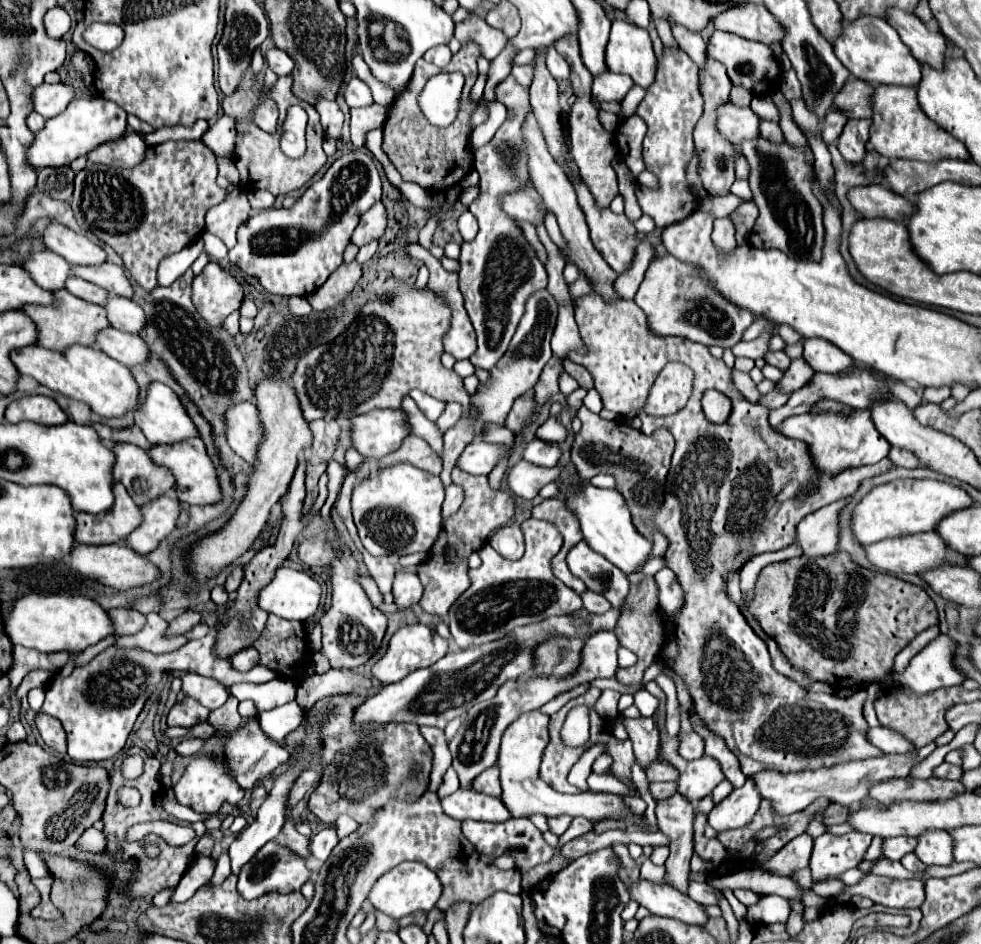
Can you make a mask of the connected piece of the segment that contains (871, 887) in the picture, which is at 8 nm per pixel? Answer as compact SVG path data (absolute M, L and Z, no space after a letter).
M866 875L858 885L848 887L848 893L840 895L840 903L848 903L852 895L870 897L874 903L892 909L906 909L906 907L920 907L924 903L924 881L908 879L898 881L890 877Z

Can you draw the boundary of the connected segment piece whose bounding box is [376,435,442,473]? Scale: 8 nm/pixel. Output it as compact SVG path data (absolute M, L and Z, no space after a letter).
M410 435L402 447L386 457L382 457L378 463L376 463L376 469L384 469L384 467L392 467L396 463L402 463L402 461L410 461L414 463L416 467L424 469L424 471L430 471L430 473L440 473L442 471L442 461L438 457L438 453L420 437L416 435Z

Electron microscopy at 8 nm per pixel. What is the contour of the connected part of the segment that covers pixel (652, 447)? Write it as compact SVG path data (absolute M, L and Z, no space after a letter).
M580 407L576 417L582 421L582 429L576 433L576 441L572 445L572 461L578 469L578 475L582 479L592 479L598 473L614 475L616 489L624 495L636 529L652 541L650 557L665 555L668 541L664 535L660 535L660 531L656 531L656 525L652 523L652 519L664 503L664 481L670 469L672 451L674 451L672 433L666 429L660 429L648 437L632 429L630 425L604 421L600 415L588 411L586 407Z

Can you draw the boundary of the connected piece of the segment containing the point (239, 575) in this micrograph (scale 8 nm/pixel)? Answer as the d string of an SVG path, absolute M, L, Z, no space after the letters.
M238 565L238 567L234 567L234 571L228 575L228 579L226 579L226 583L224 583L224 589L226 589L226 593L230 593L230 591L236 591L238 587L240 587L240 583L242 583L242 579L244 579L244 567L242 565Z

